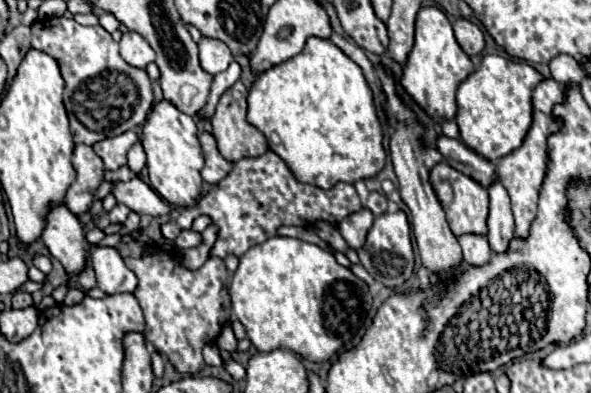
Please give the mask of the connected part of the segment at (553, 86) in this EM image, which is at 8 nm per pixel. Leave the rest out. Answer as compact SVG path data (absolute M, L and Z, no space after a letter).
M544 79L534 89L532 101L534 101L534 121L532 121L532 127L530 127L522 147L508 153L506 157L502 157L498 161L498 177L500 177L500 183L504 185L504 189L510 195L512 213L514 213L514 219L516 219L514 233L516 233L518 239L526 239L530 235L530 223L536 219L536 213L538 213L538 195L540 195L540 187L542 187L542 181L546 177L546 167L548 167L546 139L552 133L558 133L562 129L562 119L552 117L554 105L564 103L564 95L560 91L560 85L554 79Z

